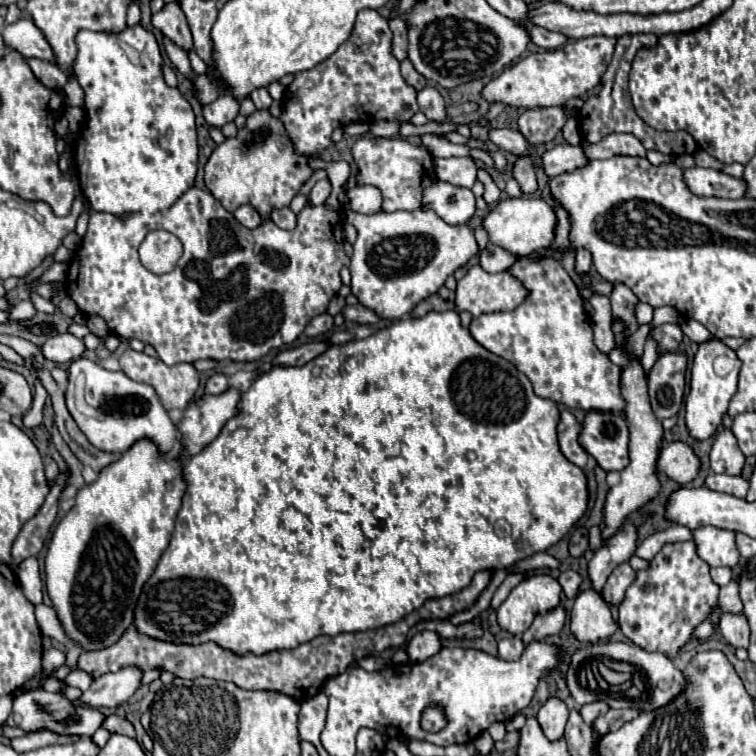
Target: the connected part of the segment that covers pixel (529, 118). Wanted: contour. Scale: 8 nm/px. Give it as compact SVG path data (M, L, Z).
M555 106L555 108L533 108L533 110L525 110L519 120L517 120L517 130L527 138L527 144L531 148L531 152L537 150L539 144L551 142L555 138L555 134L563 128L565 120L569 118L569 114Z

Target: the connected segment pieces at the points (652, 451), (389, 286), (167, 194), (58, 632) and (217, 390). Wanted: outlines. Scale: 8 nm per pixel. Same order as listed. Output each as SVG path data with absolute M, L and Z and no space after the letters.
M629 354L629 362L627 366L621 370L621 396L625 400L625 420L629 424L629 466L625 470L621 470L621 482L617 486L613 486L607 494L607 502L605 502L605 528L601 532L603 542L607 542L609 538L613 538L623 524L627 522L627 518L649 504L649 500L653 500L659 490L659 478L657 478L657 456L663 448L663 428L661 422L655 418L651 404L649 404L649 396L647 396L647 374L641 366L641 360L635 358L633 354Z
M345 210L345 220L357 228L357 240L353 244L351 254L351 292L357 300L373 310L379 318L399 320L409 314L421 300L435 294L445 278L451 276L459 266L467 264L477 254L477 242L473 232L467 226L449 226L437 218L431 210L411 210L411 212L379 212L379 214L357 214L353 210Z
M141 24L117 34L81 30L77 34L77 60L73 74L85 90L85 124L75 142L75 162L79 186L89 206L97 212L161 212L185 194L197 174L197 132L195 114L177 88L169 88L161 72L161 48L151 32Z
M37 604L35 606L35 618L37 618L37 624L41 628L41 632L49 638L55 638L57 642L61 644L71 644L69 638L65 638L65 632L61 630L61 624L57 622L57 614L51 606L45 606L45 604Z
M213 374L205 384L205 394L221 394L229 388L229 380L223 374Z

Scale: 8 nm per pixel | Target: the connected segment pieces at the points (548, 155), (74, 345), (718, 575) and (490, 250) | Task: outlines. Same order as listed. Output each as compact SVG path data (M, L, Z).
M563 144L563 146L555 146L547 152L541 154L541 164L543 164L543 172L549 178L555 178L563 172L575 170L579 166L583 166L587 162L583 148L581 146L571 146L571 144Z
M55 334L51 338L47 338L47 342L41 346L41 352L47 360L53 360L57 364L63 362L73 362L77 360L85 350L83 340L75 338L73 334Z
M721 566L721 568L711 568L711 578L713 578L713 582L715 582L717 586L725 586L725 584L731 582L733 574L731 574L731 568Z
M491 242L487 244L487 248L481 254L481 266L487 272L503 272L507 270L511 264L515 262L515 256L509 254L507 250L501 250L499 246L493 246Z

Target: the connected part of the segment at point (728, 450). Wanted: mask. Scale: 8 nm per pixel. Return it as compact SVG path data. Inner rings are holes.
M723 428L715 442L713 442L713 450L711 450L711 470L717 474L731 474L731 476L739 476L745 464L745 456L741 454L737 440L733 436L731 430Z

